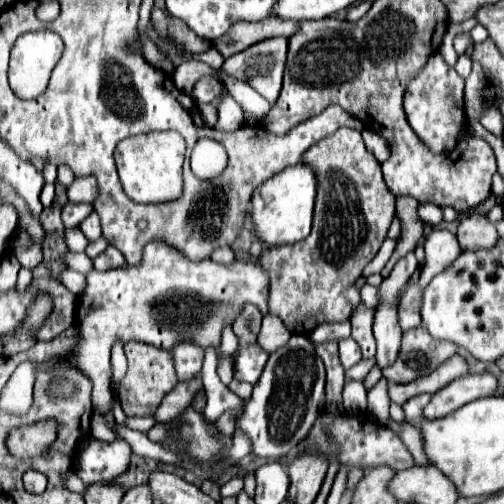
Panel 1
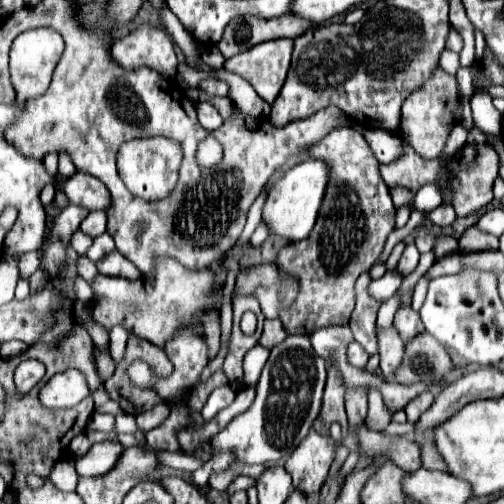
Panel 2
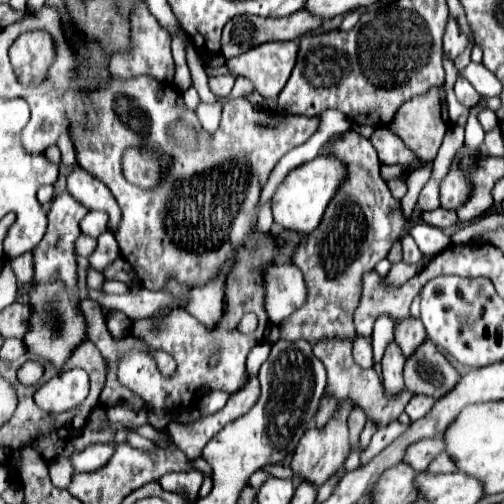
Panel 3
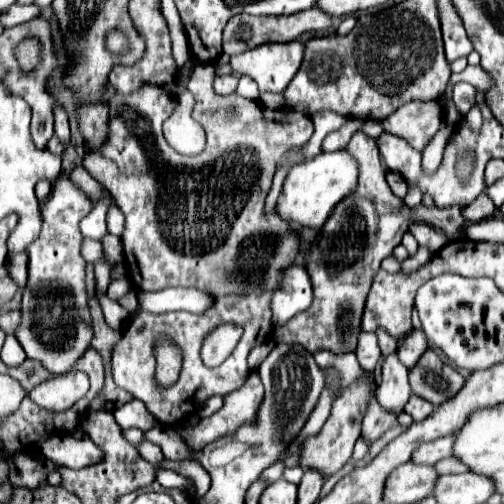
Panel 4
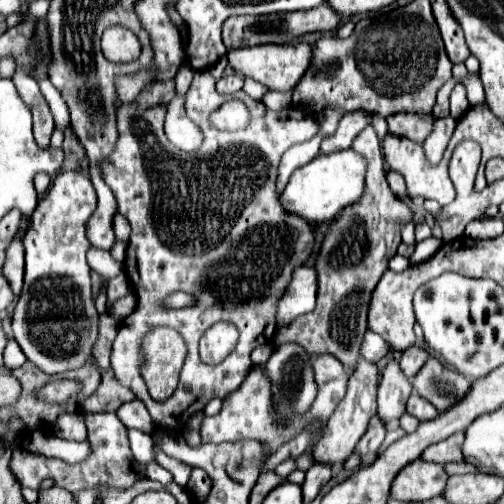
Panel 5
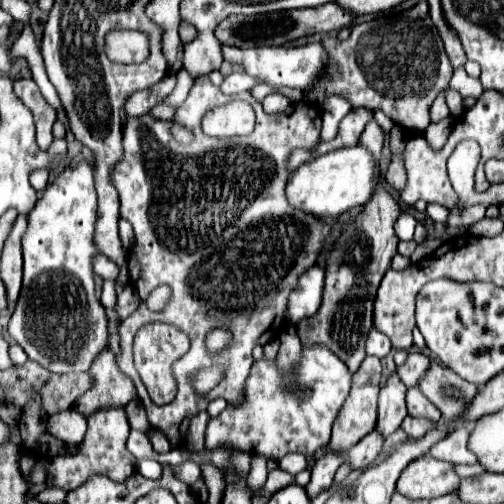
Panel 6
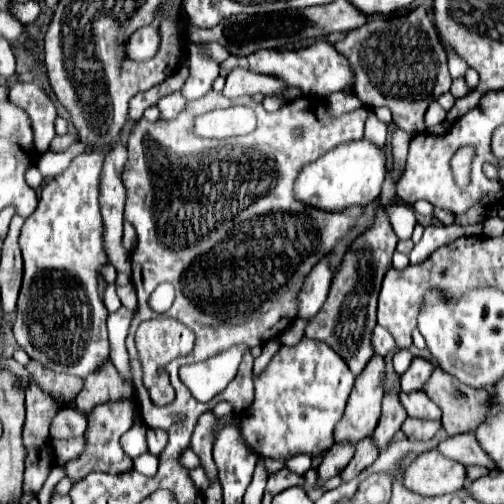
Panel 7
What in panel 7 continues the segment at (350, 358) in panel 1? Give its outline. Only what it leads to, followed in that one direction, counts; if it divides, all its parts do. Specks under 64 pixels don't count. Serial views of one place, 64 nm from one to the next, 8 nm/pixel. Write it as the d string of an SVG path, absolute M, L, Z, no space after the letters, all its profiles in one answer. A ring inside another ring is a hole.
M376 326L372 332L372 348L376 354L386 356L388 352L392 352L396 348L396 344L394 344L392 336L388 334L388 330L384 330L382 326Z

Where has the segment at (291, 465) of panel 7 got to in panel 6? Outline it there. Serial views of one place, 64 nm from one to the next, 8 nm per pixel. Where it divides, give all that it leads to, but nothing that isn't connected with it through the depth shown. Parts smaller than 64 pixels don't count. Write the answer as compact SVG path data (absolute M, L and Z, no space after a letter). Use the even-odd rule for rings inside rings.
M292 452L292 456L284 456L284 458L278 462L278 466L280 466L284 472L288 472L288 474L298 474L298 472L306 470L306 458L300 456L298 452Z

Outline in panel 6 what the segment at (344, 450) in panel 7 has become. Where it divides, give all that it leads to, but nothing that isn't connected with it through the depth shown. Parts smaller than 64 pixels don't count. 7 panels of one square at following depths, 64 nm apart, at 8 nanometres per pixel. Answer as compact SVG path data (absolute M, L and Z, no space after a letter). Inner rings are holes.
M324 454L316 460L310 470L310 482L306 484L308 498L316 498L324 488L328 488L334 480L338 466L344 462L344 454Z

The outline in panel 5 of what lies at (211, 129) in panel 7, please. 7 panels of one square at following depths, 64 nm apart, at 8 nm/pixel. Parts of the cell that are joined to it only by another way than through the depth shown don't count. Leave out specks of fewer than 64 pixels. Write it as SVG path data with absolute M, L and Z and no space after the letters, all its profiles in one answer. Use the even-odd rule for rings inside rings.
M230 100L218 112L214 112L210 120L220 130L238 130L248 124L248 112L240 100Z

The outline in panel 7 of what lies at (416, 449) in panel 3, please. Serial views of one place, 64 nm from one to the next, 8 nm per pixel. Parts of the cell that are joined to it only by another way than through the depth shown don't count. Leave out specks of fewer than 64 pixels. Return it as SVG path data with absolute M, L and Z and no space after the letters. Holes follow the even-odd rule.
M464 432L460 436L448 436L446 440L442 440L436 446L436 450L442 456L448 456L448 458L464 464L464 466L486 466L490 470L496 468L492 464L492 460L486 456L486 452L478 446L472 432Z

